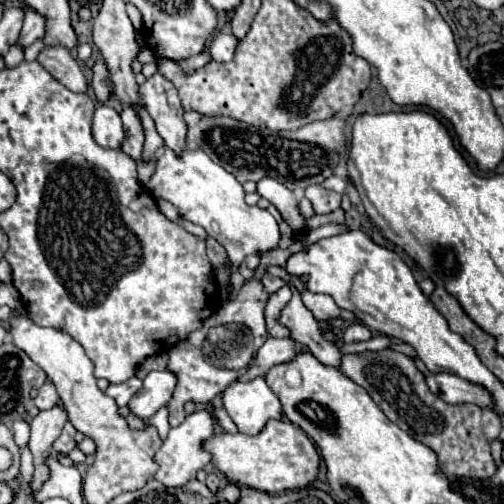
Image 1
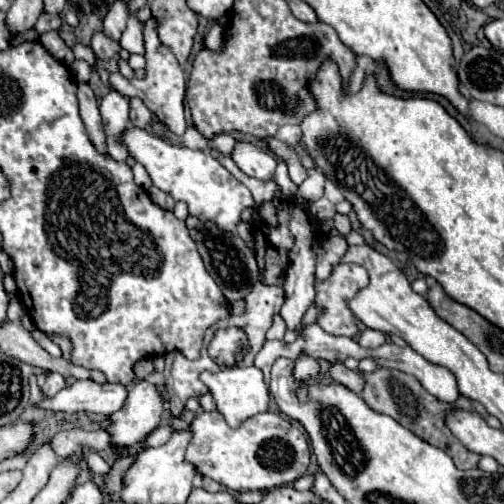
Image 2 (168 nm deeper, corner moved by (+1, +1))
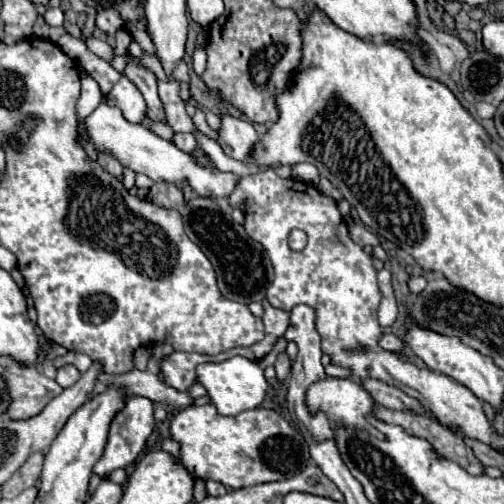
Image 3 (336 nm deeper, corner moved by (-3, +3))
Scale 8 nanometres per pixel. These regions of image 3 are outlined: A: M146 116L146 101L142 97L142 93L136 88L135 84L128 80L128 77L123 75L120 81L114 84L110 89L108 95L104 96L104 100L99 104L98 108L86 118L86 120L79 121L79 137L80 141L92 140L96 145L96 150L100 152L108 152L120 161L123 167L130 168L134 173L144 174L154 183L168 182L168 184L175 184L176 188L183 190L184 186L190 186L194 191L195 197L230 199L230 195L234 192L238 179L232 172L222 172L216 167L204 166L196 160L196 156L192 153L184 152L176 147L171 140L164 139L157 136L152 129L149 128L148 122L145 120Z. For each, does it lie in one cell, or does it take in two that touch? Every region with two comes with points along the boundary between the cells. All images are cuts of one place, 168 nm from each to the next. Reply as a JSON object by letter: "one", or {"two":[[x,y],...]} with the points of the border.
{"A":{"two":[[103,100],[117,107],[121,114],[129,121],[140,122],[144,120]]}}

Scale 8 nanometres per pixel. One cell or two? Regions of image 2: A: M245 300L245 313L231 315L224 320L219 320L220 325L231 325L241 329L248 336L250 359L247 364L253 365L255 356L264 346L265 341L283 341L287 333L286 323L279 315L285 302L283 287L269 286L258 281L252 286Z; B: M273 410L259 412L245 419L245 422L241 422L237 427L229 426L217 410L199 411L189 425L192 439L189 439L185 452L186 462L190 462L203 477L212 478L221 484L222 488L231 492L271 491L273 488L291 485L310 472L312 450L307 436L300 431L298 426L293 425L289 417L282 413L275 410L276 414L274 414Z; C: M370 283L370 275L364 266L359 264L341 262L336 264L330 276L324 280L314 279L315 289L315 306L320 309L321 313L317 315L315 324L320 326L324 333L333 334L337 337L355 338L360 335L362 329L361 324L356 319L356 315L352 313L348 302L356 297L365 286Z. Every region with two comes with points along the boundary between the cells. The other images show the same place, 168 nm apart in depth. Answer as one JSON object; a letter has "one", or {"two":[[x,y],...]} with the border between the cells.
{"A":{"two":[[278,315],[272,320],[271,325],[266,330],[265,337],[267,340]]},"B":"one","C":"one"}

